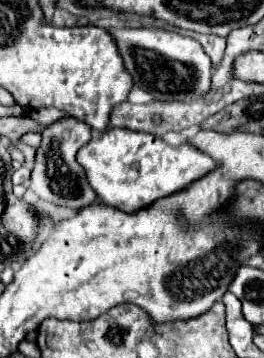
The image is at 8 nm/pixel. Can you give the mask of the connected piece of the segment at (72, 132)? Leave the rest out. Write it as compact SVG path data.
M64 117L42 131L42 141L36 149L36 161L30 175L30 189L38 197L70 209L80 209L94 201L96 195L86 181L84 169L76 163L76 151L90 141L90 131L92 129L88 129L88 125L76 117Z

